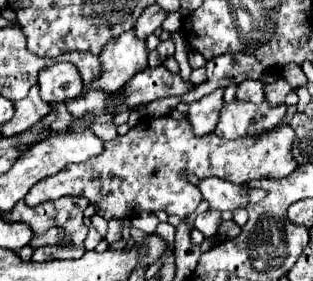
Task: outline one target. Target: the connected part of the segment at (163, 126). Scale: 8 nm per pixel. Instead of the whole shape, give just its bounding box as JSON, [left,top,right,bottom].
[25,114,297,218]

